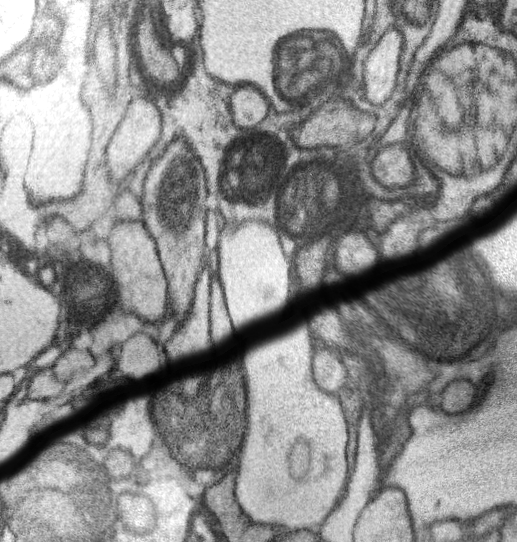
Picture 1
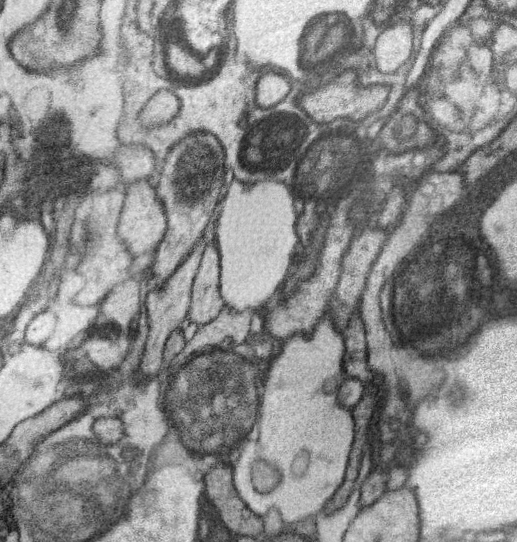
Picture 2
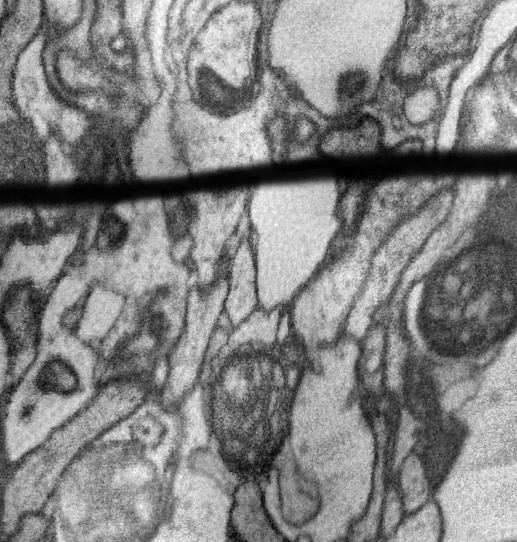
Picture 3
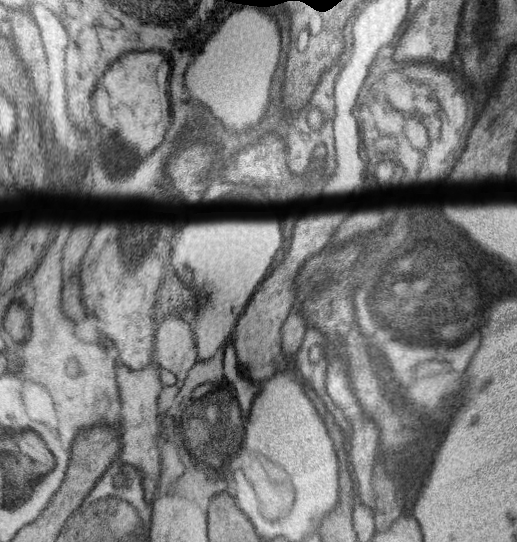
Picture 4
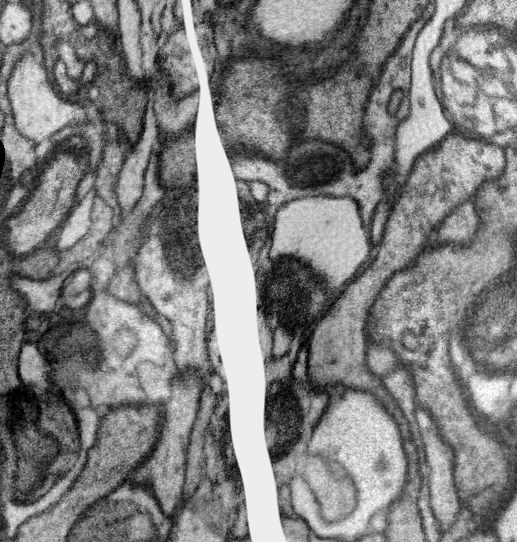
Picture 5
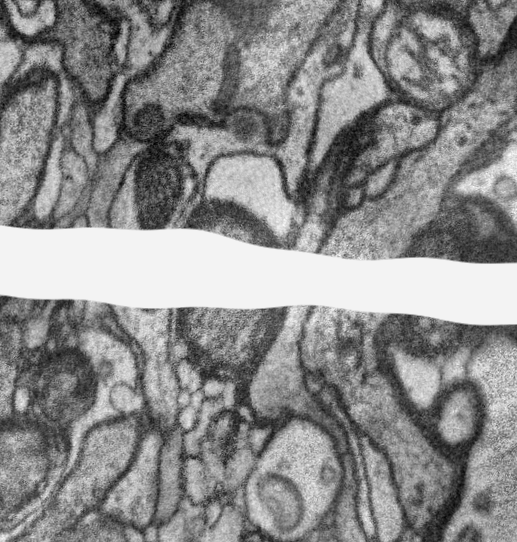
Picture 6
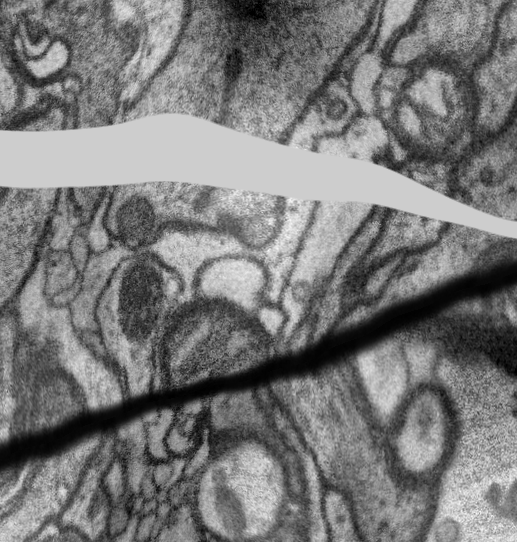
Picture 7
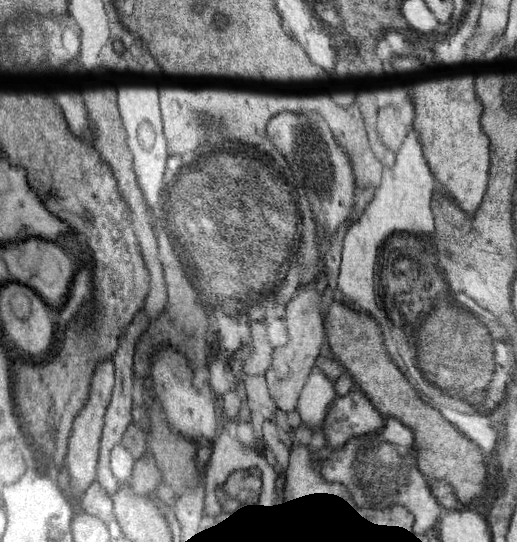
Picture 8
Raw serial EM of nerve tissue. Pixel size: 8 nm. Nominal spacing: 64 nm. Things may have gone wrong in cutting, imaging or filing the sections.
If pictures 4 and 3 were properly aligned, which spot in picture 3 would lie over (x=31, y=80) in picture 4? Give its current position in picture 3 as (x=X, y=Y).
(x=143, y=29)

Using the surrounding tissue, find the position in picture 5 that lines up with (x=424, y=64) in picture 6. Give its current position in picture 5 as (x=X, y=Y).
(x=481, y=89)

